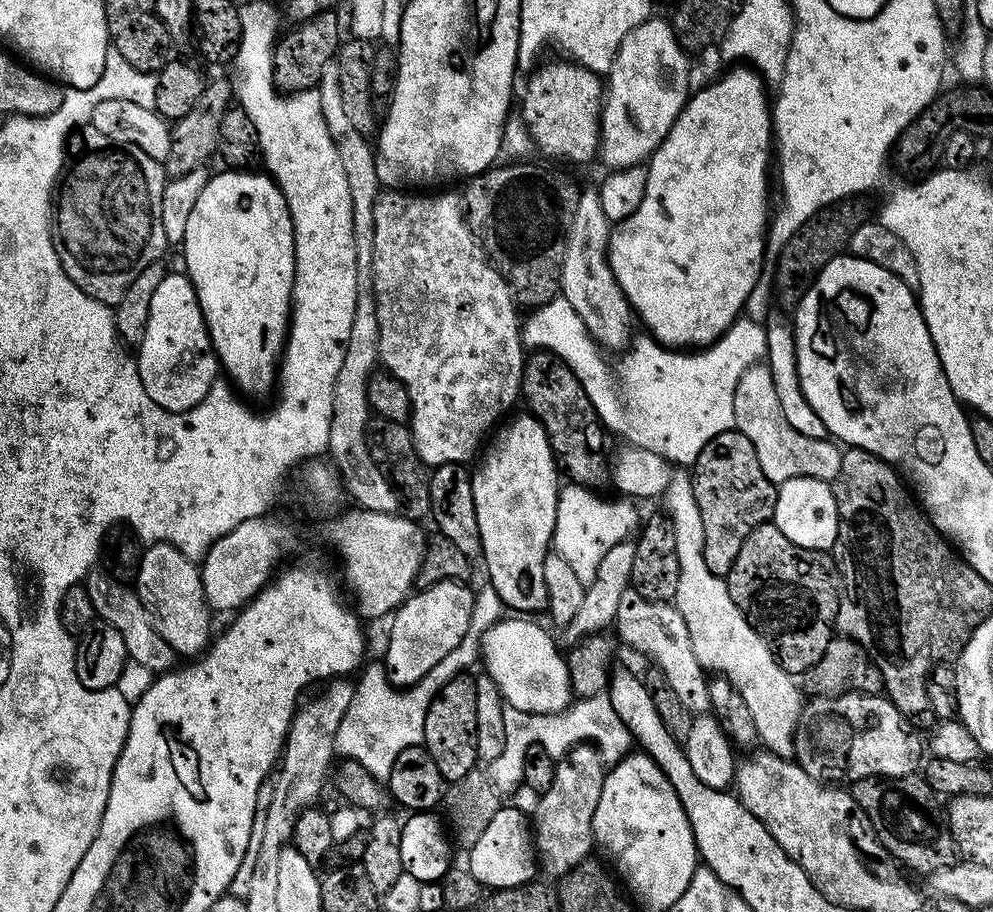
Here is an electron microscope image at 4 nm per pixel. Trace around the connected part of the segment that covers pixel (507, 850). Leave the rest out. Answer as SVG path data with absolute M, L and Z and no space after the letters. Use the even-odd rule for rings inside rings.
M501 806L498 814L490 818L490 826L486 826L482 838L478 838L478 842L467 849L466 856L466 866L485 889L524 887L538 872L538 857L534 851L529 817L513 806Z

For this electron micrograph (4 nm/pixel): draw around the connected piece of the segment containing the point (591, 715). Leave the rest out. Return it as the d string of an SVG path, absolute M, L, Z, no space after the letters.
M607 693L584 700L577 699L566 708L565 712L558 714L528 713L505 705L502 722L505 723L505 745L502 754L487 761L486 764L488 778L501 794L512 794L524 783L526 750L530 745L542 745L551 757L560 760L571 748L591 742L596 744L604 764L611 766L629 755L632 750L630 746L633 747L634 744L632 735L618 718Z

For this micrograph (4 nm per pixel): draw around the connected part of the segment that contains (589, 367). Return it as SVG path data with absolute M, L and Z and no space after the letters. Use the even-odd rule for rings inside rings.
M549 298L541 308L532 308L529 313L522 320L522 343L525 349L543 350L557 356L572 371L574 378L578 378L582 390L586 390L586 398L590 398L600 416L600 423L609 433L617 432L624 439L621 441L631 447L654 450L654 454L672 466L695 464L698 454L702 454L702 446L706 446L710 438L735 429L734 386L738 386L738 378L742 378L744 371L765 359L768 351L764 324L737 318L715 342L699 350L677 350L659 344L651 335L637 335L627 351L619 357L620 365L615 372L608 365L609 357L586 330L582 318L574 314L574 306L570 306L570 302L563 298Z

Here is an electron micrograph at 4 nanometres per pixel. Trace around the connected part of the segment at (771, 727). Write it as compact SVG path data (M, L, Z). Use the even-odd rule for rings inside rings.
M687 471L677 472L680 473L675 473L664 488L662 512L674 526L674 543L678 546L678 594L674 603L690 632L690 646L694 646L703 668L725 676L742 694L754 717L754 726L758 726L759 743L776 756L791 757L792 739L797 739L802 724L801 689L793 673L782 670L772 648L750 626L742 610L734 606L727 579L715 576L706 567L706 558L702 558L702 514L698 502L694 502L692 477Z

